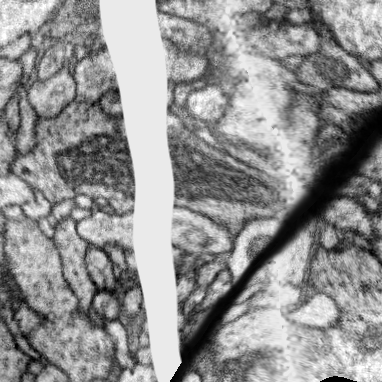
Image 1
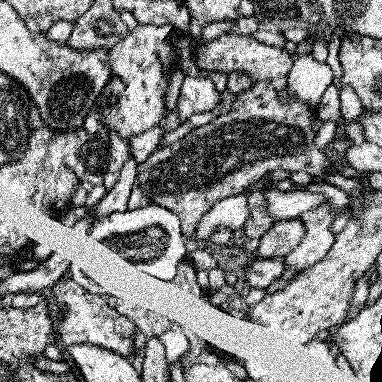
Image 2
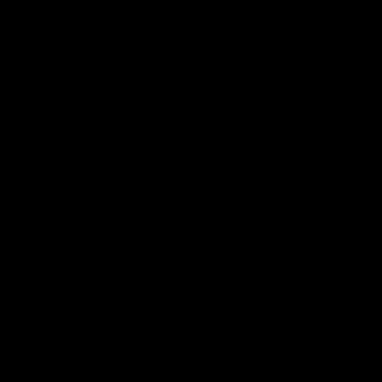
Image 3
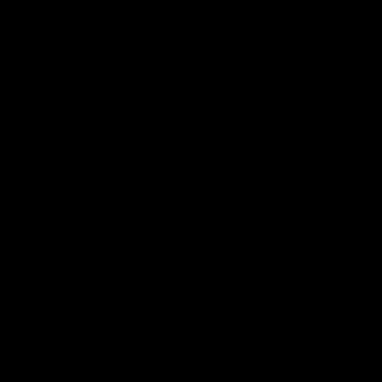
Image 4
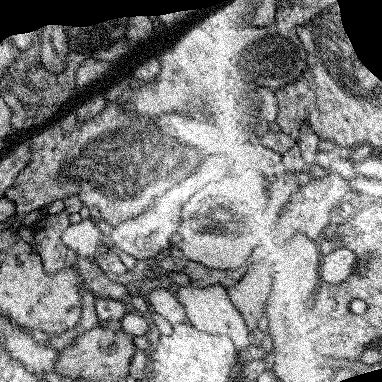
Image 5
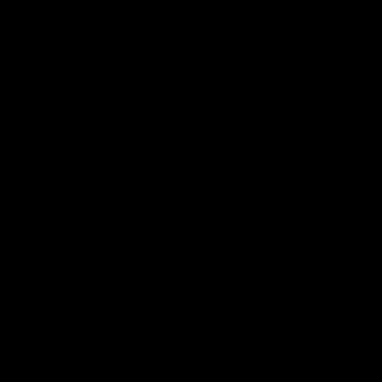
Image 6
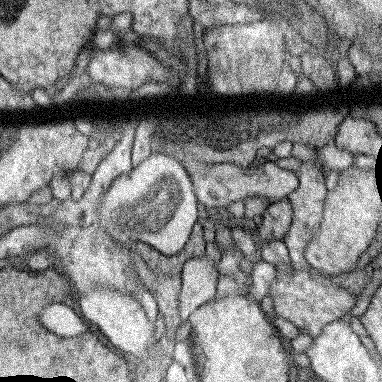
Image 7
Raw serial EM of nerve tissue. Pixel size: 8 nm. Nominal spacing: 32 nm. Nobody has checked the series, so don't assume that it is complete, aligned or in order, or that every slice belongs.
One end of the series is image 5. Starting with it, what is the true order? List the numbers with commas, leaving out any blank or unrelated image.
5, 7, 1, 2

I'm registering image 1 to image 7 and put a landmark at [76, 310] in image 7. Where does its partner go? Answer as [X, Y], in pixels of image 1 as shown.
[305, 299]

